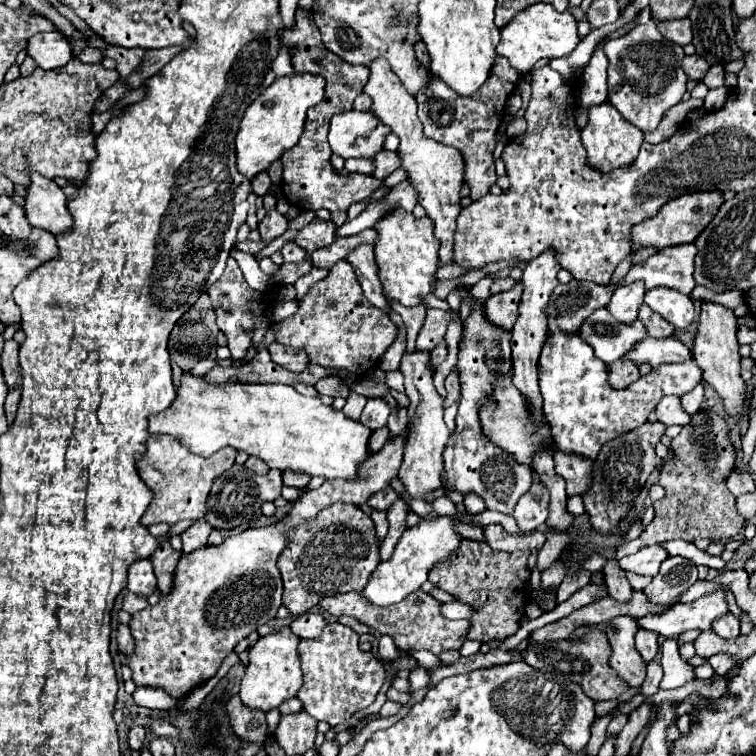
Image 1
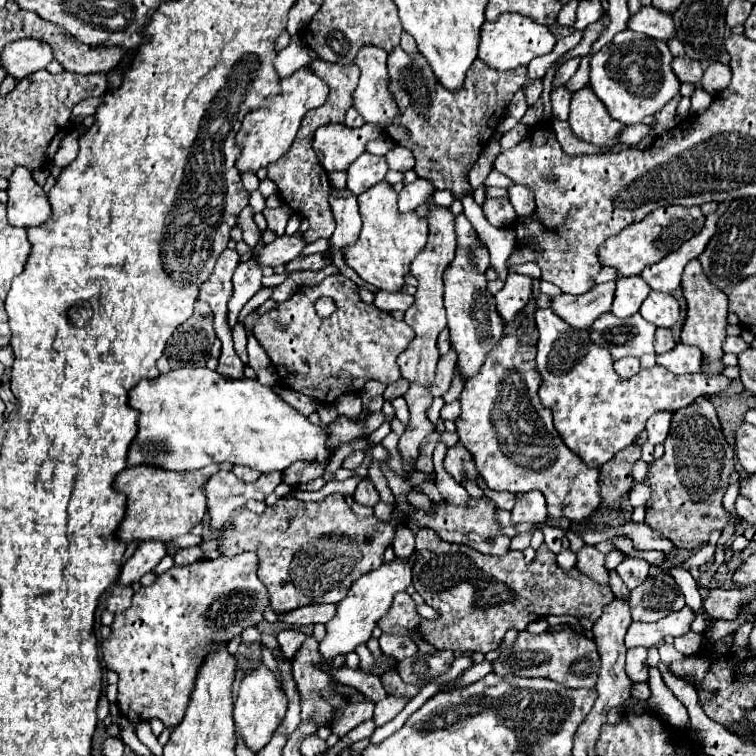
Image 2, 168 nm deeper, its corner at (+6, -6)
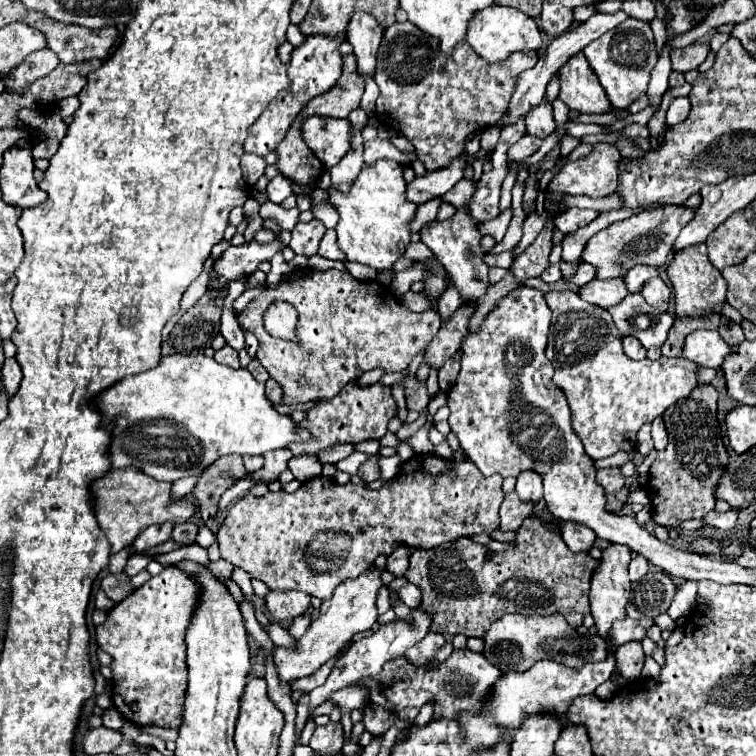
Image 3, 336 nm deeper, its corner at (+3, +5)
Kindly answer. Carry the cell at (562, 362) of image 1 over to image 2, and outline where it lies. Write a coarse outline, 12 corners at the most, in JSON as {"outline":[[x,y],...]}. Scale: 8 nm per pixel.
{"outline":[[539,309],[539,397],[589,467],[647,419],[727,389],[661,367],[621,379],[611,353]]}

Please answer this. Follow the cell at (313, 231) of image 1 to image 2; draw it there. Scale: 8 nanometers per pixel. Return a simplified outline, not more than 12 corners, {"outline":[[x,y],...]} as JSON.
{"outline":[[303,233],[281,235],[261,255],[261,267],[293,261],[307,247]]}

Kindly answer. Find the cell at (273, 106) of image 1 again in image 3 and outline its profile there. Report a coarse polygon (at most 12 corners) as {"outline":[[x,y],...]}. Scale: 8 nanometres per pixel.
{"outline":[[346,36],[292,50],[290,86],[250,126],[244,150],[266,156],[292,120],[342,74]]}

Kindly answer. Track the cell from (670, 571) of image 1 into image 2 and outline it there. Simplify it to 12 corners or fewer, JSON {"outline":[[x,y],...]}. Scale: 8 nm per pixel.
{"outline":[[647,577],[629,597],[633,621],[685,605],[675,579]]}

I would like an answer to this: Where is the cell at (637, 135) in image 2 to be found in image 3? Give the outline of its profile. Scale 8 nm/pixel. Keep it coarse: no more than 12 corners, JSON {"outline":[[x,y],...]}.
{"outline":[[568,122],[566,134],[582,138],[586,134],[600,134],[602,126]]}

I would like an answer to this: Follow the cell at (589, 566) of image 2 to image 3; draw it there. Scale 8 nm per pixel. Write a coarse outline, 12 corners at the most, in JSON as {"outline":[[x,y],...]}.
{"outline":[[560,522],[558,530],[572,552],[588,552],[596,534],[584,524]]}

